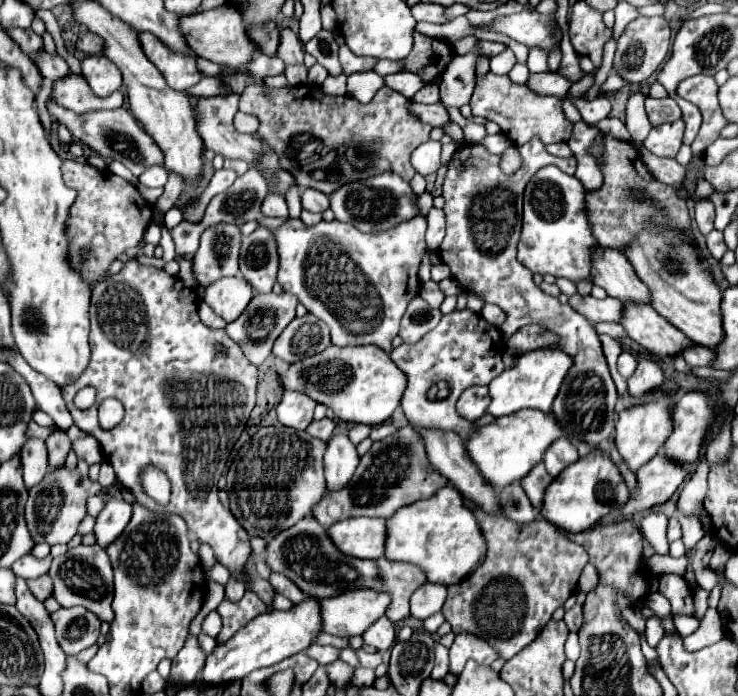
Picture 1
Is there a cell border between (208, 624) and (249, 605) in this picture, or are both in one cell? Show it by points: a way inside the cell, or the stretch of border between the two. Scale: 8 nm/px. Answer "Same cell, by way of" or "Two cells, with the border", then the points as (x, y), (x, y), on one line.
Two cells, with the border (215, 639), (219, 636), (219, 633), (222, 629), (222, 617), (221, 615), (219, 615), (219, 613), (217, 613), (217, 610)

